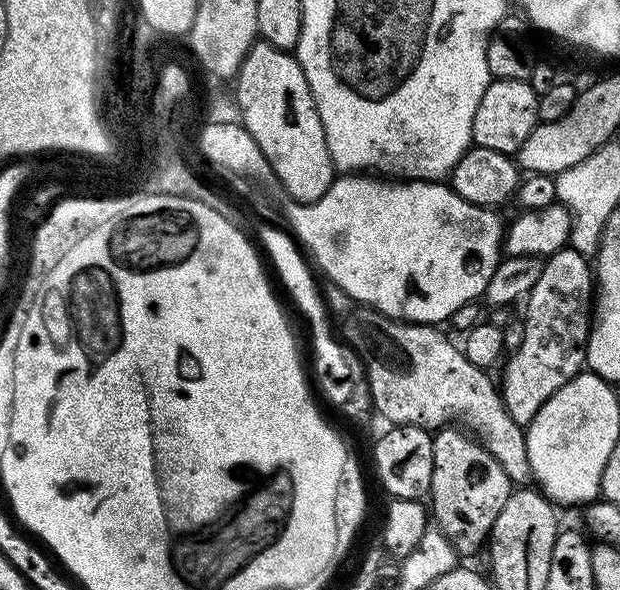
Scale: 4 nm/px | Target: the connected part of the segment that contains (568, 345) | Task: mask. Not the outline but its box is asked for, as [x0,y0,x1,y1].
[498,247,594,427]

